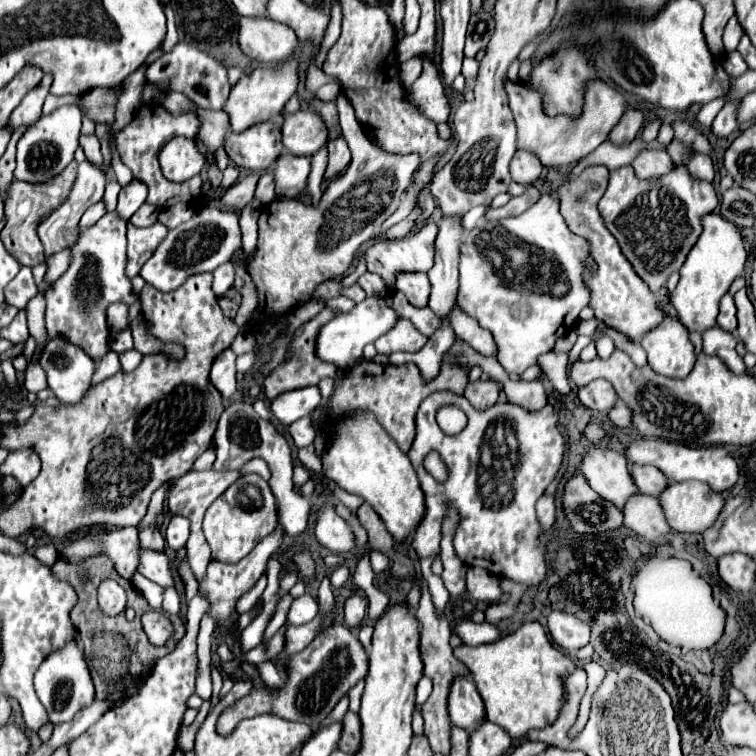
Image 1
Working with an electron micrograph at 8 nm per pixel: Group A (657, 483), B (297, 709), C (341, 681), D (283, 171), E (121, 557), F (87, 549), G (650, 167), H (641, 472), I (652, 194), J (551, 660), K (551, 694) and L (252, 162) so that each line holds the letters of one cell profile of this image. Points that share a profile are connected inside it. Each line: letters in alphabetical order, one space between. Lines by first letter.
A H
B C
D
E F
G
I
J K
L

